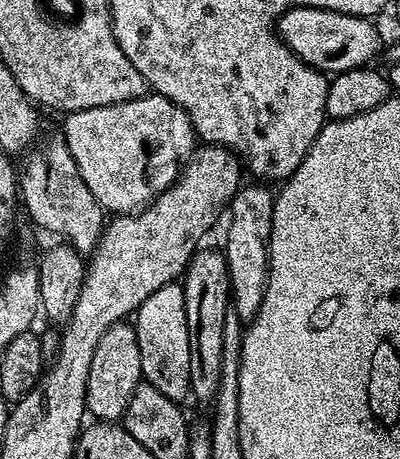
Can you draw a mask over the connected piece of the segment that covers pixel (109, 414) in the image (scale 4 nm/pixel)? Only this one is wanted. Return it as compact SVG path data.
M121 321L110 325L94 349L94 361L90 361L90 377L86 381L86 411L96 421L120 421L142 381L142 357L138 353L136 328L131 322Z

